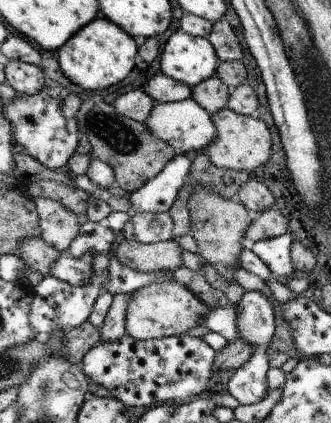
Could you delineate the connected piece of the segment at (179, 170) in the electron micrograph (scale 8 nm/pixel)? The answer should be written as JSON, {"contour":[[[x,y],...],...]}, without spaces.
{"contour":[[[175,154],[166,167],[144,187],[130,193],[132,213],[166,213],[174,205],[178,192],[188,181],[192,161]]]}

